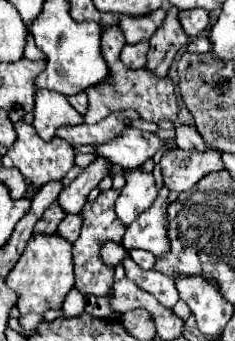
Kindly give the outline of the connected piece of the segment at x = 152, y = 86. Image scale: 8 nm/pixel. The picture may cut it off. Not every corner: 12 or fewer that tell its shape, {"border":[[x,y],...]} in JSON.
{"border":[[119,26],[105,28],[109,77],[89,96],[87,124],[117,110],[177,120],[171,76],[119,61]]}

